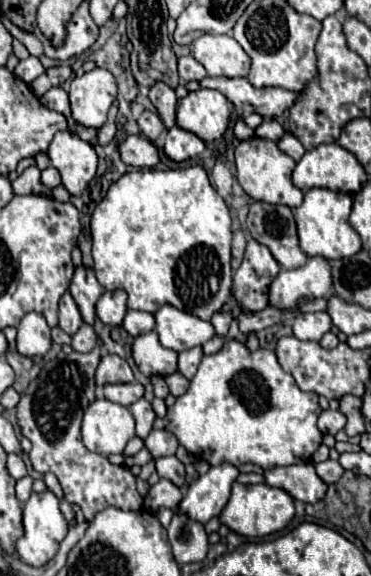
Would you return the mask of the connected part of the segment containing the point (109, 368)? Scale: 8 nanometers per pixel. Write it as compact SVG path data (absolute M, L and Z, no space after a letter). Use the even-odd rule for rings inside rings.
M103 353L99 367L95 371L95 381L97 381L97 387L109 385L109 383L129 383L133 381L133 371L127 365L127 361L121 359L119 355Z

